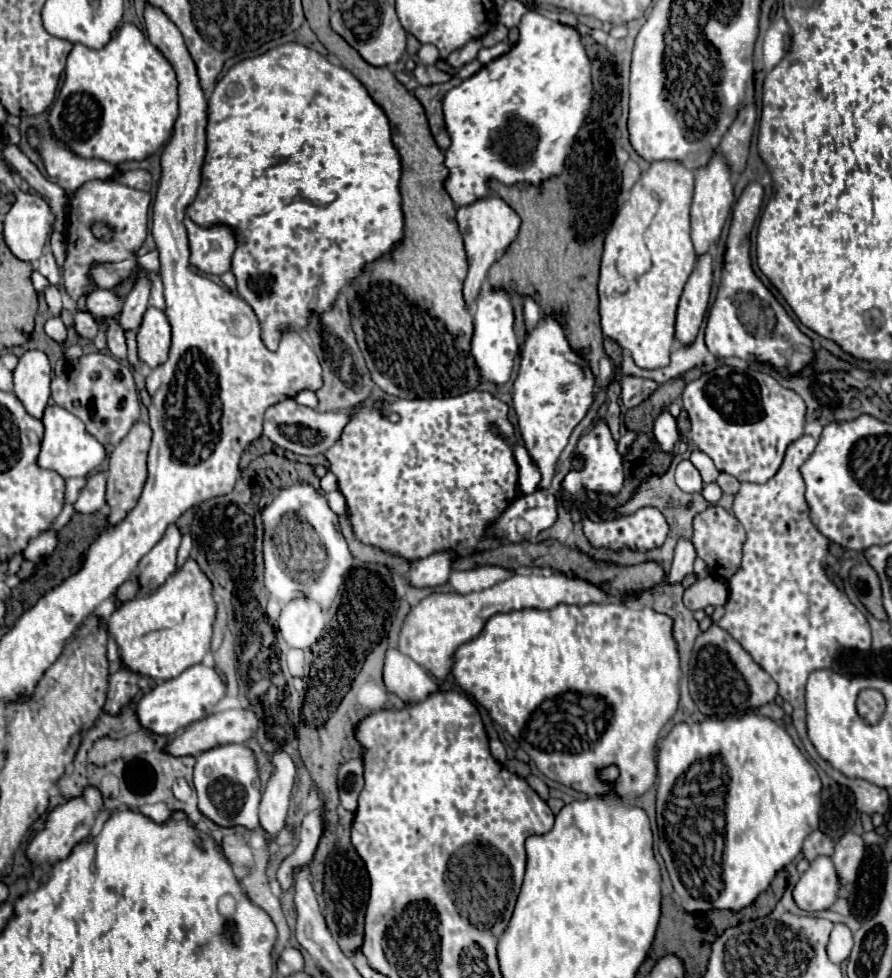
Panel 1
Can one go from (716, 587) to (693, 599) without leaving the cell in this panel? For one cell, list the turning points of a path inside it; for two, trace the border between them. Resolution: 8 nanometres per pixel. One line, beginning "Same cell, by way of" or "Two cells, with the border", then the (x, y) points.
Same cell, by way of (704, 594)

